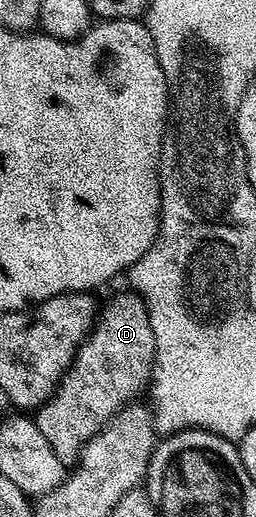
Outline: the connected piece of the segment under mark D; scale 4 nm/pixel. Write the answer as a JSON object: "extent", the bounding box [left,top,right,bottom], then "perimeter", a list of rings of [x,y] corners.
{"extent":[33,292,156,466],"perimeter":[[[125,292],[101,306],[93,329],[78,348],[58,390],[33,414],[36,427],[40,427],[64,466],[77,465],[83,447],[152,380],[156,335],[152,335],[148,307],[137,293]]]}

